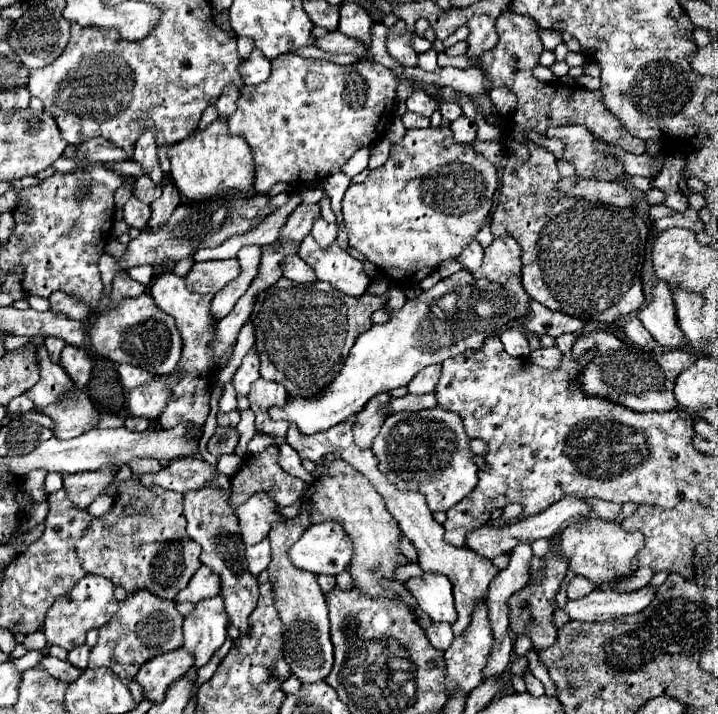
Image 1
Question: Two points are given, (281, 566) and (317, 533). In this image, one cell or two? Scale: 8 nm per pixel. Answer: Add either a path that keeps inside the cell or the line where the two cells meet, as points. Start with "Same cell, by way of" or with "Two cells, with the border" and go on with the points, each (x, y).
Two cells, with the border (311, 523), (311, 526), (302, 536), (290, 546), (287, 555), (290, 562), (297, 569), (312, 572), (317, 577)

